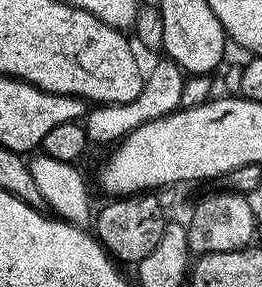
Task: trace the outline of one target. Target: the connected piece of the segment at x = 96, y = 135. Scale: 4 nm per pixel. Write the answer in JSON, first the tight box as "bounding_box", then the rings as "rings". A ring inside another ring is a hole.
{"bounding_box":[84,58,185,145],"rings":[[[162,58],[152,70],[147,71],[140,94],[130,103],[95,105],[87,111],[84,118],[86,139],[89,143],[113,145],[132,130],[146,125],[156,118],[168,116],[177,111],[183,103],[185,73],[177,63],[169,58]]]}

